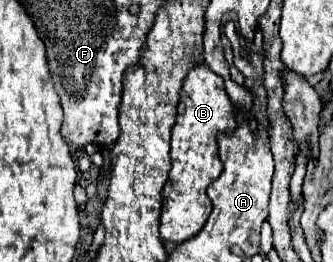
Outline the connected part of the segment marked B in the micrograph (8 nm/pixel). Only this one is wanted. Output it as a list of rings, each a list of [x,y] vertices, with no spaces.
[[[206,63],[196,65],[184,79],[178,101],[178,117],[172,127],[170,141],[170,159],[172,169],[168,173],[168,181],[162,189],[164,209],[160,213],[160,237],[164,241],[182,243],[194,237],[206,223],[212,203],[206,195],[208,185],[218,179],[222,173],[222,161],[218,157],[216,135],[222,131],[232,131],[236,127],[234,121],[234,105],[224,89],[224,79],[214,75]]]

